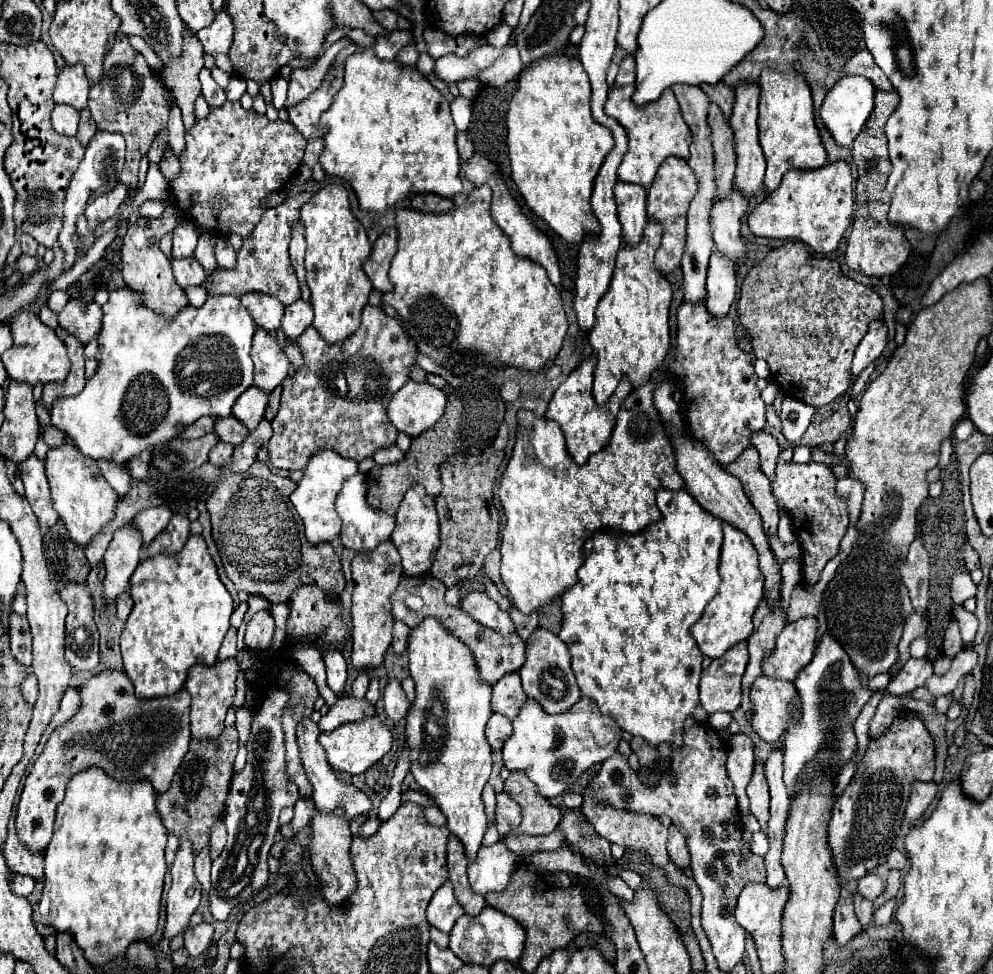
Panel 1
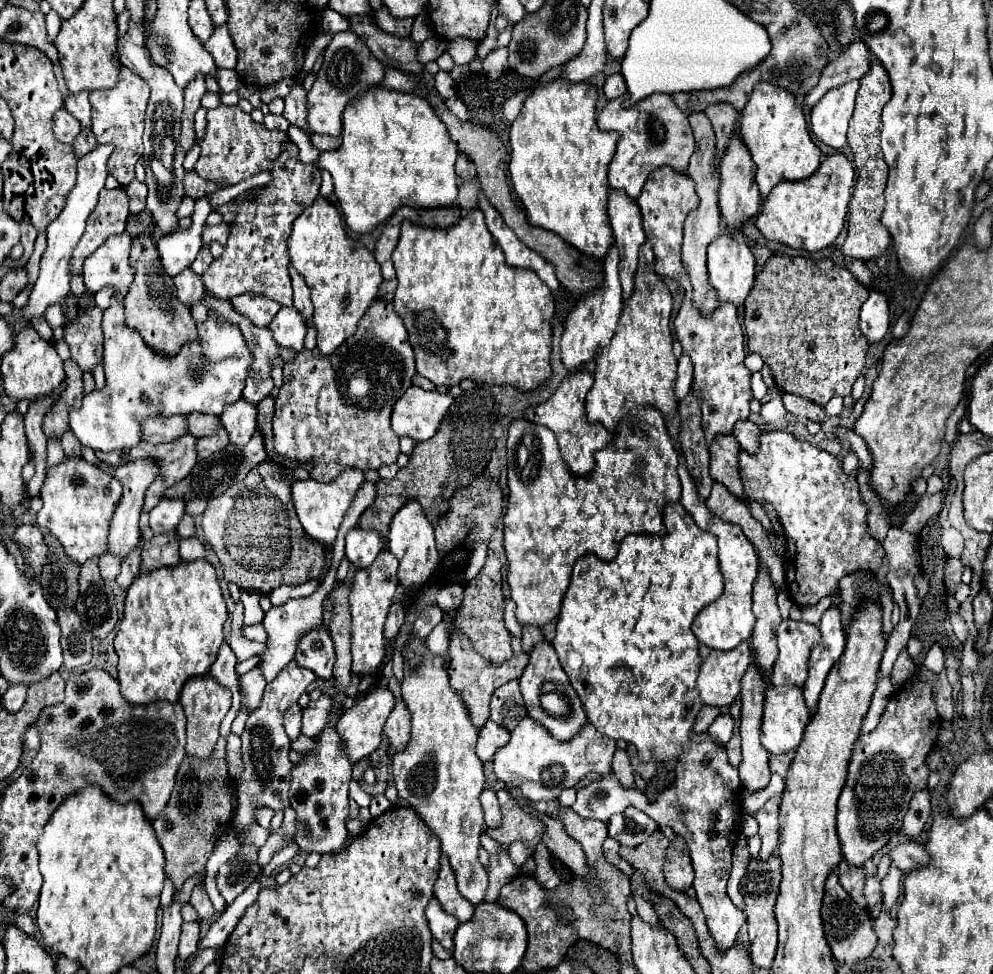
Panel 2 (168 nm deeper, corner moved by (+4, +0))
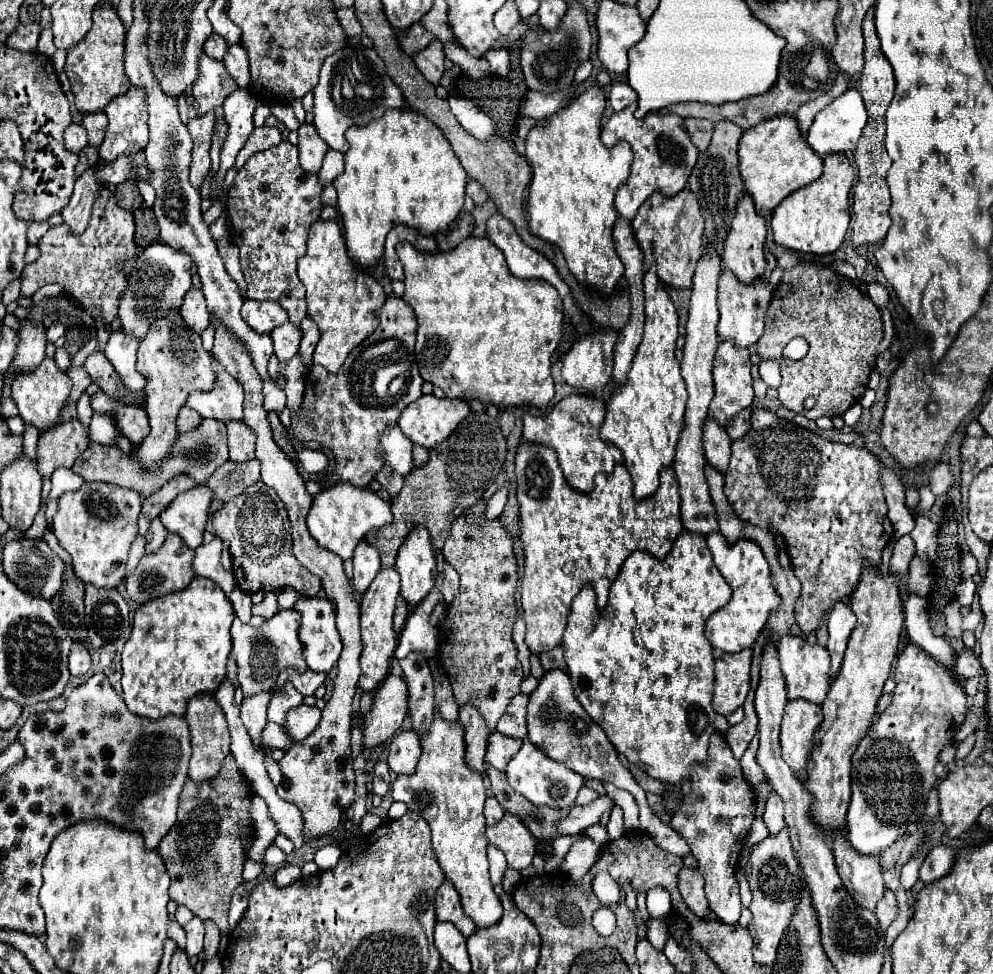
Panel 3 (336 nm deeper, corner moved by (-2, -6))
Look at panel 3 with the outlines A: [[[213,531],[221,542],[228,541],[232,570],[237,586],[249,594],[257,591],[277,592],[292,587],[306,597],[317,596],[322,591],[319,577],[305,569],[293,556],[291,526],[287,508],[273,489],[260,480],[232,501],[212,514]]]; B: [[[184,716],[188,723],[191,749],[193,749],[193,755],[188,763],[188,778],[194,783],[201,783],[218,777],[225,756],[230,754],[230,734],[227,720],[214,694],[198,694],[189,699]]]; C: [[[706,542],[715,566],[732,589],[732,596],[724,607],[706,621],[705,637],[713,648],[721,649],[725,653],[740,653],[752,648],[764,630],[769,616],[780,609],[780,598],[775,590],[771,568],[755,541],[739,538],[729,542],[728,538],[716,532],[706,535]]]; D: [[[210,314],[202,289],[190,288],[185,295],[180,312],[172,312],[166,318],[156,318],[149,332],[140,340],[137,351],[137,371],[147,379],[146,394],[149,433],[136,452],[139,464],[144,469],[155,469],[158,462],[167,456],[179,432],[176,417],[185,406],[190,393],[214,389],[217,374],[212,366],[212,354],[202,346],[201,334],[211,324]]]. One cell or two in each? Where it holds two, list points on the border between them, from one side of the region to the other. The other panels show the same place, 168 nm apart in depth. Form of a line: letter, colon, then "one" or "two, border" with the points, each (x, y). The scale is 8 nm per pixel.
A: one
B: one
C: one
D: two, border (180, 312), (179, 315), (184, 323), (199, 335)

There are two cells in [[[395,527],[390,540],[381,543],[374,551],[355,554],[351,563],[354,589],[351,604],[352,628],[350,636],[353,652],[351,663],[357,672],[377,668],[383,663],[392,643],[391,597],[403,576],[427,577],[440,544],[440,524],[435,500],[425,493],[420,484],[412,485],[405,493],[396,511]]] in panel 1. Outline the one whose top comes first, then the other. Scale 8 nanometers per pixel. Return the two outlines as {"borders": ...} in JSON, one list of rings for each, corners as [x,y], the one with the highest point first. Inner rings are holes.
{"borders":[[[[420,484],[412,485],[405,493],[396,511],[395,527],[390,541],[395,545],[401,557],[403,575],[407,577],[427,577],[434,561],[434,555],[440,544],[440,524],[435,500],[425,493]]],[[[388,540],[377,546],[374,551],[355,554],[351,563],[354,589],[351,604],[352,628],[350,636],[353,652],[351,663],[357,672],[377,668],[383,663],[385,654],[392,643],[392,614],[391,597],[403,578],[401,557],[395,545]]]]}

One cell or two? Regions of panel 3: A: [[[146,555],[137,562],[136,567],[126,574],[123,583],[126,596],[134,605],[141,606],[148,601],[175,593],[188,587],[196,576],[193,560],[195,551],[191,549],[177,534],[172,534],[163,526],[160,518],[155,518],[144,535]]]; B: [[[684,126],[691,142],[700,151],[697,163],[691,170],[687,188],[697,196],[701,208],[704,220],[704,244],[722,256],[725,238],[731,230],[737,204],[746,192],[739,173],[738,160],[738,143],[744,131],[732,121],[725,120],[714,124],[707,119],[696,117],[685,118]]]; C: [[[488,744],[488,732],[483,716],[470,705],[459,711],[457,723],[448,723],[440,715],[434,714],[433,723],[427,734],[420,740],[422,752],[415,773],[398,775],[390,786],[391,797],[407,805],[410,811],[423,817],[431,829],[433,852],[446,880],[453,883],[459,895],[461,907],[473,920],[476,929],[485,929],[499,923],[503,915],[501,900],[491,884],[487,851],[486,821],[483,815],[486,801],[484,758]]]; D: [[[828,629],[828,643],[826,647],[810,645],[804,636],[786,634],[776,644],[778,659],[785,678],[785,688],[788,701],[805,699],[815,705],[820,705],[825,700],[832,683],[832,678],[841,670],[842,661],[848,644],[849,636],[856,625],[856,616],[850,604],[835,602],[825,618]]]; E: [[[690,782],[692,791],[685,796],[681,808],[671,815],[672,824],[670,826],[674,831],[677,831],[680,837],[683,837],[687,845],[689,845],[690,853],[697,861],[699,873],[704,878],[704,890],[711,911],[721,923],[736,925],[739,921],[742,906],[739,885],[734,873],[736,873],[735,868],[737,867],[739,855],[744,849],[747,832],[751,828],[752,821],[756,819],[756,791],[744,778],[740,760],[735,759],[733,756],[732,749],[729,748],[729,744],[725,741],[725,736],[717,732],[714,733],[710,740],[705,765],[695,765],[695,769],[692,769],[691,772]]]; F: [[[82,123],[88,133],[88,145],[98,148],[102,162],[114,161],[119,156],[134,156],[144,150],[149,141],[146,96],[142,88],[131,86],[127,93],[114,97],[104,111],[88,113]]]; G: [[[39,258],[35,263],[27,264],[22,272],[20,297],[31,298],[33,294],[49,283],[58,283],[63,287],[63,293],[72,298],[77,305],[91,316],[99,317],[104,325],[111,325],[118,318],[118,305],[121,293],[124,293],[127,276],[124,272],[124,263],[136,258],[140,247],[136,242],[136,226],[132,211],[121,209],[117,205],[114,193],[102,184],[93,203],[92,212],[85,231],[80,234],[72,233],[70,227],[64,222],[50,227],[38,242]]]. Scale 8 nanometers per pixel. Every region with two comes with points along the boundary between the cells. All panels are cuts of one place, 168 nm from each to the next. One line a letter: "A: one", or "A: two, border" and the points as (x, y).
A: two, border (169, 533), (153, 552), (146, 554)
B: two, border (715, 124), (708, 146), (700, 152)
C: two, border (457, 722), (462, 727), (466, 764), (482, 773)
D: two, border (826, 647), (829, 656), (829, 674), (832, 677)
E: one
F: two, border (104, 111), (108, 123), (98, 148)
G: one

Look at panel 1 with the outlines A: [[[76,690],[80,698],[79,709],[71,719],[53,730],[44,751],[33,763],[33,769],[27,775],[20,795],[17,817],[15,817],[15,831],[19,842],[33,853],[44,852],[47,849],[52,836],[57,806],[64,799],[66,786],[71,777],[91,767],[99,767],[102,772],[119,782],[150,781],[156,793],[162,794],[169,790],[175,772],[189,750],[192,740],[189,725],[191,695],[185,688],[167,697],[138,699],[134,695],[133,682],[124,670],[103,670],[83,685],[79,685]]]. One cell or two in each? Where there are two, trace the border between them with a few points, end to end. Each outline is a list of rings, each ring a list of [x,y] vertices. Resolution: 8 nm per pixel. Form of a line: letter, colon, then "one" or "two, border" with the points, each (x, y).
A: one

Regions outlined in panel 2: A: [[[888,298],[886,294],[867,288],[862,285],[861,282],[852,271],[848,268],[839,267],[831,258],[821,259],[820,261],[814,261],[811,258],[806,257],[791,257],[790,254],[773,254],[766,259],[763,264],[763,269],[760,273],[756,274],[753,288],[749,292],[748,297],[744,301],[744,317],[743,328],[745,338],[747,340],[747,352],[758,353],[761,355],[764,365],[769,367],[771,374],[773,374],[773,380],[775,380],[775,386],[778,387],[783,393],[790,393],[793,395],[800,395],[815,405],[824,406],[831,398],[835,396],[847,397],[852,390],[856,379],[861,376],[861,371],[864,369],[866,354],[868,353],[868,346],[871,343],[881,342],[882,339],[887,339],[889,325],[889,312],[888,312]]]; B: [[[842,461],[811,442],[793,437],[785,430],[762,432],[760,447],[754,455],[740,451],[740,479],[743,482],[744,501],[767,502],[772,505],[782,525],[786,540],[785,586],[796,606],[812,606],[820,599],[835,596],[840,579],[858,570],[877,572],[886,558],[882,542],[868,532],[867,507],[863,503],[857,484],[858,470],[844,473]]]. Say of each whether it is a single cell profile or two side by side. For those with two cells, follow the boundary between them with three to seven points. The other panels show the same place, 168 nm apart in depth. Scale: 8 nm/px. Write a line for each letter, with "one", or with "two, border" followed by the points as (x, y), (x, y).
A: two, border (871, 289), (860, 307), (858, 320), (858, 329), (870, 343)
B: one

